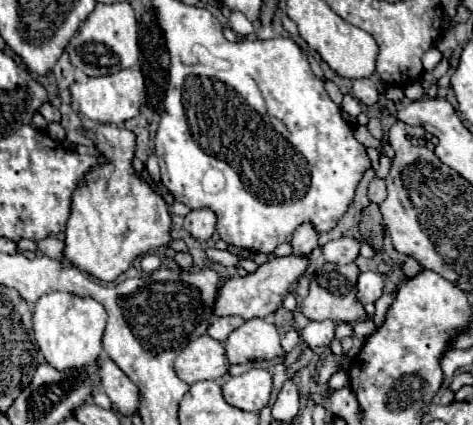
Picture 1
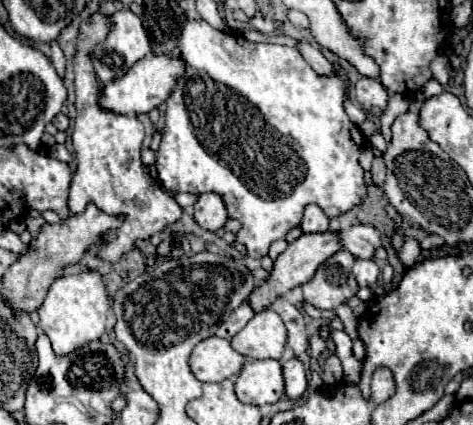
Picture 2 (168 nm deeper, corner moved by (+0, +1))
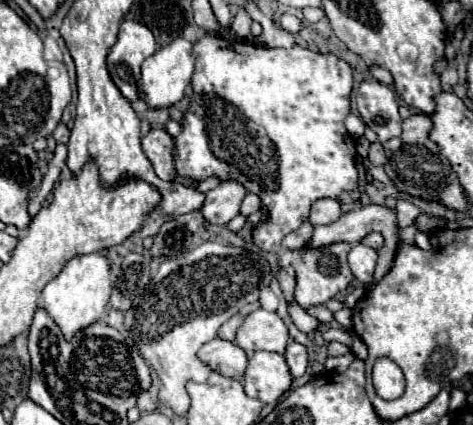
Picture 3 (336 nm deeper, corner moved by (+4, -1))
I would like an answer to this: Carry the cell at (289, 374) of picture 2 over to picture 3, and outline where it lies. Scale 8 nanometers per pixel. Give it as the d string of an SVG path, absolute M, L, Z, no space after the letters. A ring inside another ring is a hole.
M291 339L289 345L287 345L287 351L285 351L285 361L287 361L289 373L293 375L293 379L301 377L307 371L307 351L305 351L305 347Z

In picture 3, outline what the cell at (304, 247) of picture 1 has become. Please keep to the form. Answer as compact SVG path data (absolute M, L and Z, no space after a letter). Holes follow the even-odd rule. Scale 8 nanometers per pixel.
M319 199L311 205L311 213L309 213L309 223L311 225L329 225L333 221L337 221L341 217L341 209L339 209L339 201L335 199Z

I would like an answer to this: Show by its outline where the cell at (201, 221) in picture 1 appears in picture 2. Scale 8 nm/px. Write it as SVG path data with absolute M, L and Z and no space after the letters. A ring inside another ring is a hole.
M219 193L199 195L199 201L195 203L195 213L193 215L195 215L197 223L203 229L209 229L209 231L221 229L229 219L227 209L225 209L225 201Z

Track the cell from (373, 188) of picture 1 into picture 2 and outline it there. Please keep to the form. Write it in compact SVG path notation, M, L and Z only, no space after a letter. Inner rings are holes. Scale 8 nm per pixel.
M377 155L375 159L373 159L373 167L371 167L371 175L373 175L373 181L375 181L375 185L383 185L383 181L385 181L385 163L383 163L383 157L381 155Z

